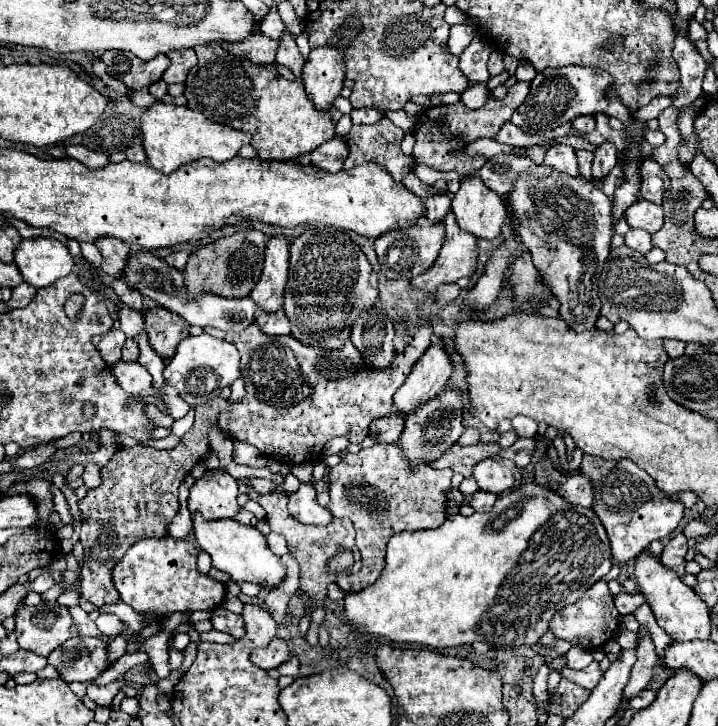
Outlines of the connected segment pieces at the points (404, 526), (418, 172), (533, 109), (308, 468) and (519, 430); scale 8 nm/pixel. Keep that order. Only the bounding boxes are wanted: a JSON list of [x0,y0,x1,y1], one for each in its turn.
[[329,445,453,593],[413,164,460,185],[511,65,631,135],[291,461,313,483],[511,417,537,437]]

